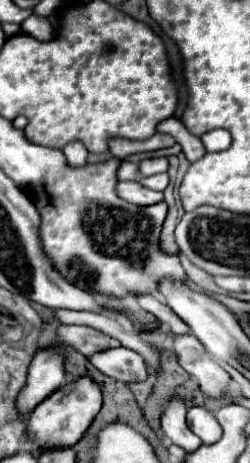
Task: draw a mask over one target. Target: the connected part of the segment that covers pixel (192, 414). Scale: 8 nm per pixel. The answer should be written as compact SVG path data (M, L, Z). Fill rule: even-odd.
M194 406L188 410L188 426L204 444L214 444L222 438L222 428L218 420L204 406Z

